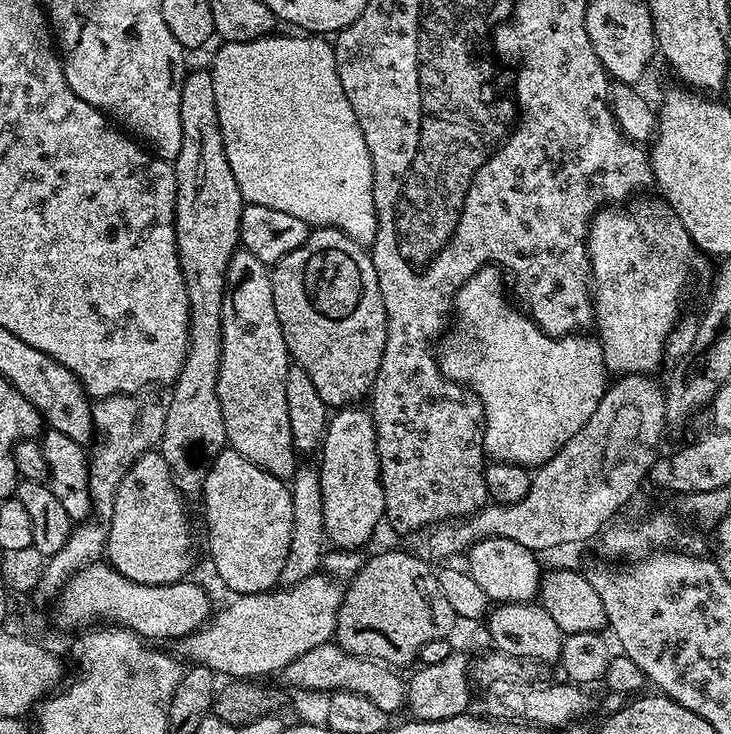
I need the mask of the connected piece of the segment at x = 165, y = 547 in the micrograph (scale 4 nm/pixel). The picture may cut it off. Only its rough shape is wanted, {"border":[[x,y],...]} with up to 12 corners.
{"border":[[164,453],[126,470],[107,563],[146,586],[192,568],[192,524]]}

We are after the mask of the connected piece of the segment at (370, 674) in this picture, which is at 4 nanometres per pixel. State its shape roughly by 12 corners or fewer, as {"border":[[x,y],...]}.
{"border":[[329,642],[290,662],[293,689],[362,694],[395,714],[406,680],[395,667]]}

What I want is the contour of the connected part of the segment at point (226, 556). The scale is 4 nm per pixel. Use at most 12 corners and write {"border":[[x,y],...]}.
{"border":[[242,454],[204,479],[208,552],[232,594],[280,584],[292,493]]}

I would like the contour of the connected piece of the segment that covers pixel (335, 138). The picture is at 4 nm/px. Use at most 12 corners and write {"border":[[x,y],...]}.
{"border":[[320,34],[210,63],[244,201],[355,244],[372,156]]}

